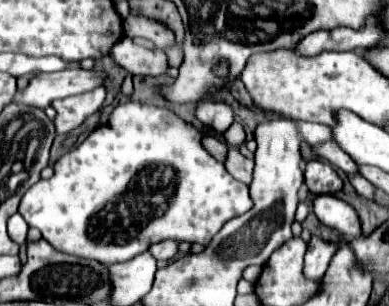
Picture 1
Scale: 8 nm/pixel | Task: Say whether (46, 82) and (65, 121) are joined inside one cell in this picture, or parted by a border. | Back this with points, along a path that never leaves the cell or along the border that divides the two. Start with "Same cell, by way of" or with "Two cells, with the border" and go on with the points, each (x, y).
Two cells, with the border (52, 105), (56, 100), (92, 91), (95, 87), (103, 84)

